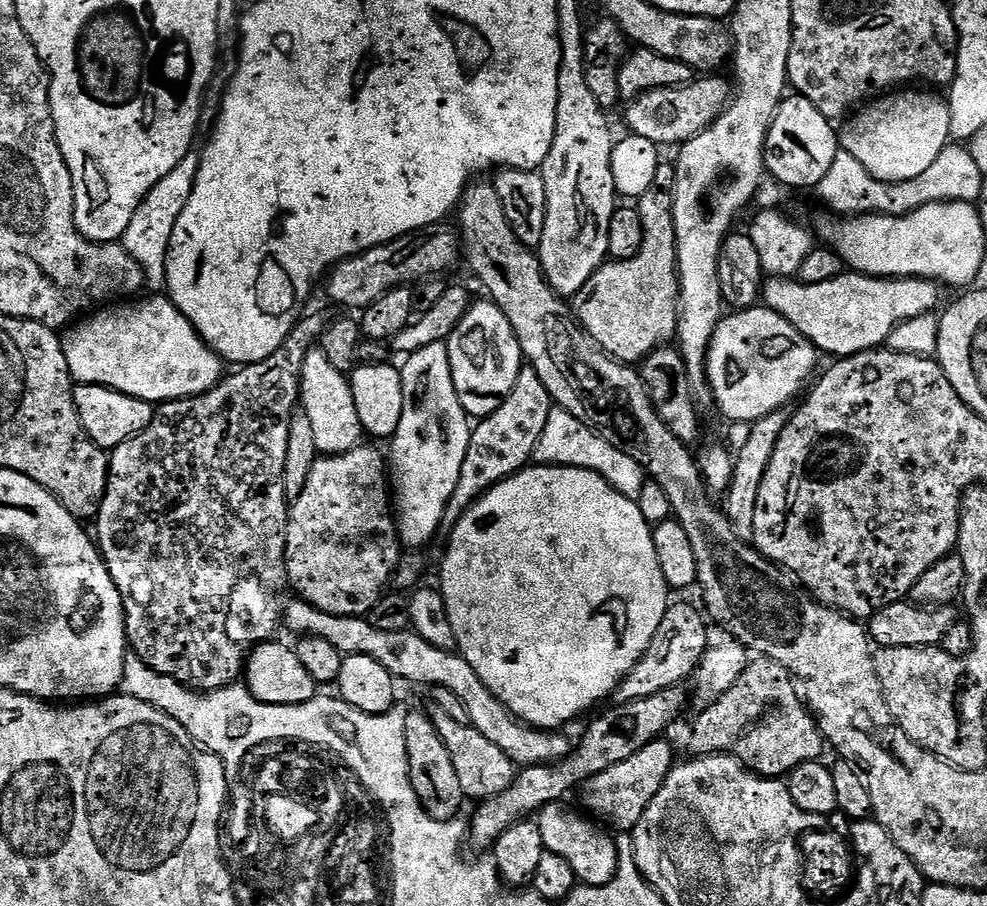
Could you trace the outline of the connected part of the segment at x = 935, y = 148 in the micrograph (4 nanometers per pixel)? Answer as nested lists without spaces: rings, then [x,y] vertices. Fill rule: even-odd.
[[[892,90],[865,103],[843,121],[844,129],[841,127],[838,132],[839,147],[854,154],[876,180],[897,184],[918,178],[918,174],[924,173],[950,142],[947,99],[932,92],[935,91]]]

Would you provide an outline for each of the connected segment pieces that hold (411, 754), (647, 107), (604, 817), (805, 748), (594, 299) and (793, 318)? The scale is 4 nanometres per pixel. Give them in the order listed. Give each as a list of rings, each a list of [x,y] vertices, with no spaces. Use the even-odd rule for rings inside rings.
[[[409,711],[406,718],[406,758],[410,782],[414,786],[414,794],[418,794],[418,802],[435,820],[455,820],[461,815],[460,807],[466,804],[461,783],[458,782],[457,771],[446,745],[439,737],[431,715],[427,711]]]
[[[704,74],[689,83],[677,84],[674,88],[655,88],[649,92],[643,92],[641,96],[636,97],[627,105],[628,109],[624,112],[624,120],[628,123],[629,128],[627,131],[633,136],[648,138],[650,142],[659,146],[682,145],[708,129],[724,113],[724,109],[728,107],[733,95],[733,85],[729,81],[727,84],[720,74]]]
[[[664,738],[654,739],[646,746],[642,746],[638,754],[630,754],[626,762],[618,762],[618,766],[610,766],[610,770],[602,770],[602,774],[594,774],[584,781],[579,789],[580,800],[585,808],[583,811],[589,817],[599,821],[601,825],[609,829],[617,828],[615,830],[617,833],[631,833],[636,827],[638,818],[646,814],[646,806],[650,806],[654,794],[662,790],[674,766],[672,748],[666,741],[667,739]]]
[[[763,658],[749,659],[746,670],[726,690],[726,694],[719,696],[713,704],[707,705],[704,712],[692,724],[692,752],[693,757],[723,754],[741,760],[744,767],[755,772],[757,776],[765,778],[784,778],[798,766],[811,760],[823,757],[826,741],[816,720],[808,710],[808,705],[802,699],[801,689],[797,681],[786,670],[786,666],[778,666],[778,662]]]
[[[668,162],[660,163],[653,184],[638,199],[644,231],[642,250],[638,250],[638,254],[629,260],[604,263],[574,297],[574,315],[580,327],[591,334],[602,350],[623,364],[639,365],[655,348],[667,345],[671,341],[668,339],[676,336],[676,322],[680,314],[680,263],[676,257],[676,231],[672,213],[675,189],[675,167]]]
[[[848,270],[830,278],[830,282],[817,284],[804,284],[787,276],[765,279],[762,304],[786,318],[821,353],[843,358],[887,345],[888,335],[898,324],[935,313],[932,311],[940,300],[940,291],[941,285],[930,280],[863,276]]]

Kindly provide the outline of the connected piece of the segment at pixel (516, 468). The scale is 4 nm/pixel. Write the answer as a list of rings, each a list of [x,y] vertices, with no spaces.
[[[521,367],[514,390],[510,390],[502,406],[473,427],[466,462],[462,462],[462,474],[458,474],[458,486],[444,511],[445,529],[455,528],[464,513],[495,484],[529,467],[534,446],[538,446],[538,438],[542,438],[542,430],[546,430],[546,418],[550,418],[553,407],[546,386],[542,386],[542,378],[538,378],[533,368]]]

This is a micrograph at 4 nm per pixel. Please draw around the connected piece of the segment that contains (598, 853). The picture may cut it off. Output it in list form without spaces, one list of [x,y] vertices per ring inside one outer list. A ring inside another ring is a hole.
[[[567,803],[546,804],[538,813],[538,823],[542,830],[542,842],[545,849],[558,858],[562,858],[574,870],[577,881],[581,885],[606,886],[614,878],[620,855],[616,849],[615,839],[595,819],[571,812]]]

